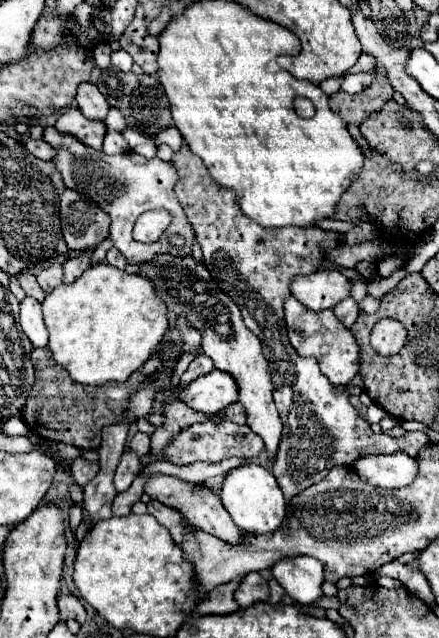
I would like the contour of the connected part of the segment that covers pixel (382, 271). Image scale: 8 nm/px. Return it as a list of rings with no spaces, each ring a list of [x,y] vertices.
[[[385,257],[383,261],[379,261],[377,263],[377,273],[381,275],[381,277],[389,277],[395,269],[399,269],[399,267],[403,267],[405,263],[401,261],[401,259],[395,259],[395,257]]]

